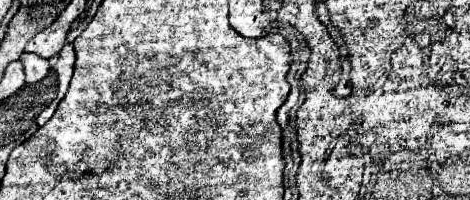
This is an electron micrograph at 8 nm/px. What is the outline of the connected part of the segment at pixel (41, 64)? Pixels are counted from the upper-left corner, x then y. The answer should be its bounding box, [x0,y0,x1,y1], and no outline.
[21,54,49,84]

